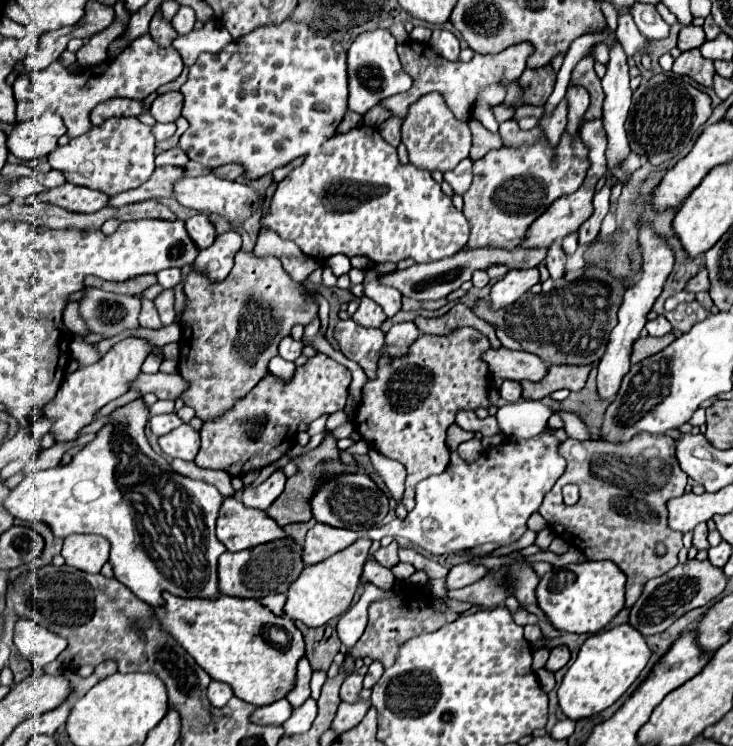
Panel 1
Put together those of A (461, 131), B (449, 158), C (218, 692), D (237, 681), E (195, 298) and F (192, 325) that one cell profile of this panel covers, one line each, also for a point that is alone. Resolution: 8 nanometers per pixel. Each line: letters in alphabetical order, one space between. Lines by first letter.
A B
C
D
E F

